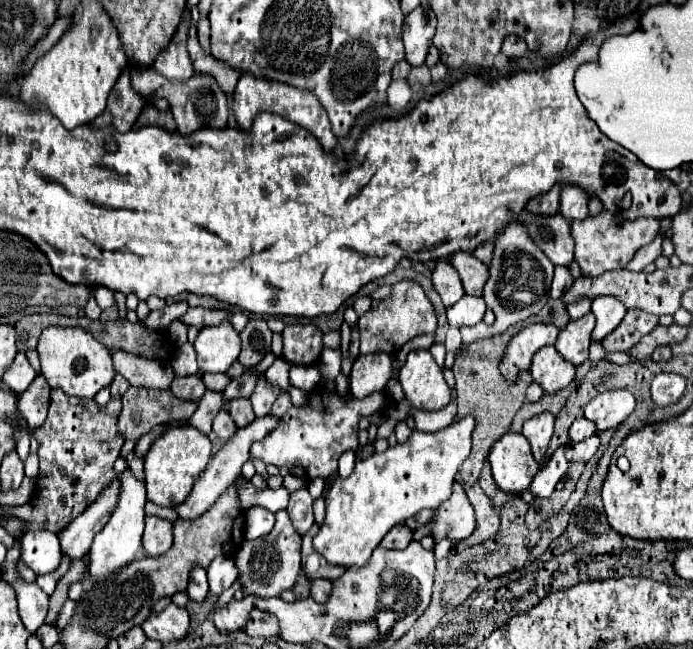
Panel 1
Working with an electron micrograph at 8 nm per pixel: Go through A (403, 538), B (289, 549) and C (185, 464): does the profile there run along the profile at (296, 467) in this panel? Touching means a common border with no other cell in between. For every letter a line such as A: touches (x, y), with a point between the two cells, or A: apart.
A: apart
B: apart
C: apart

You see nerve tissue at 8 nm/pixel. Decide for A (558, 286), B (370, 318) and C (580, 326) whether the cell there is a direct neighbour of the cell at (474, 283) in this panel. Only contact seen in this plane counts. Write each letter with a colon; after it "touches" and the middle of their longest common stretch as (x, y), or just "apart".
A: apart
B: apart
C: apart

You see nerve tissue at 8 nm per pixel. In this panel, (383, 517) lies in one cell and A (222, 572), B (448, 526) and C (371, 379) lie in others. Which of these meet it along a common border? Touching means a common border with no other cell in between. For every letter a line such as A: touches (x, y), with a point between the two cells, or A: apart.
A: apart
B: touches (449, 496)
C: apart

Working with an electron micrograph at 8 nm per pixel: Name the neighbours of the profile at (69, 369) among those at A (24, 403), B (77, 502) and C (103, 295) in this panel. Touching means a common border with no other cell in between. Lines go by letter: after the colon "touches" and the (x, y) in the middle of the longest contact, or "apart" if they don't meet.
A: touches (46, 380)
B: touches (71, 394)
C: apart

